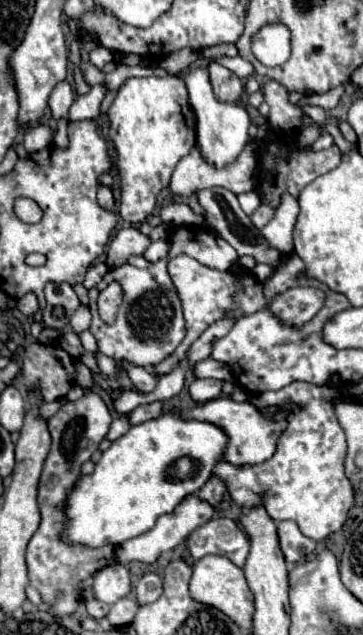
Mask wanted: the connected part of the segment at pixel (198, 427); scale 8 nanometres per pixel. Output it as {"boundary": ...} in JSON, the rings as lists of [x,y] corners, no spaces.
{"boundary":[[[170,412],[132,426],[128,434],[114,440],[112,446],[100,454],[94,472],[82,474],[66,496],[66,528],[60,540],[70,546],[100,548],[106,542],[112,546],[120,546],[122,542],[148,532],[158,516],[172,512],[188,494],[198,492],[208,482],[208,478],[212,476],[212,466],[222,460],[226,444],[228,436],[218,426],[212,426],[208,422],[184,420],[180,412]]]}

